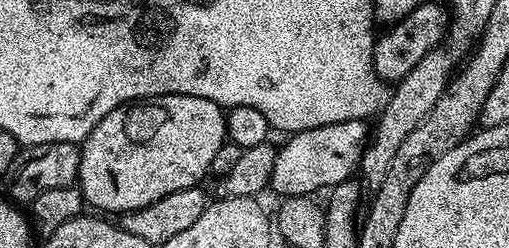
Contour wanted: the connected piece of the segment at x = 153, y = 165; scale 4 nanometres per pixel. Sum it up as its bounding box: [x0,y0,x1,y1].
[76,94,226,216]

